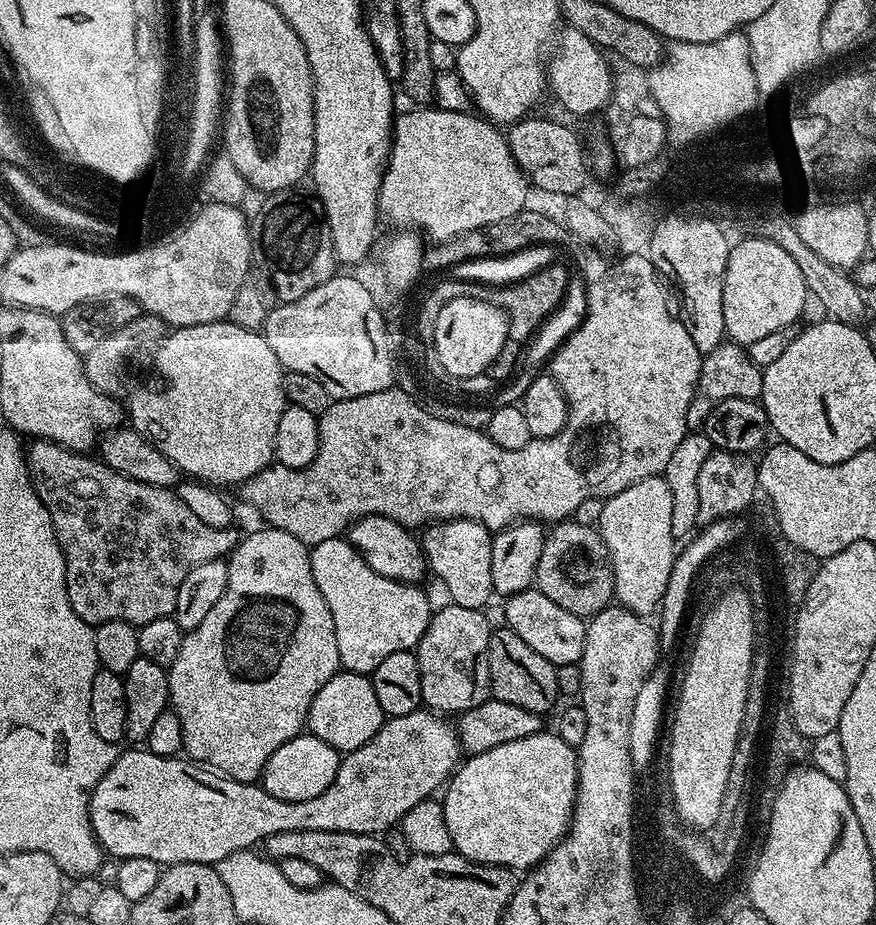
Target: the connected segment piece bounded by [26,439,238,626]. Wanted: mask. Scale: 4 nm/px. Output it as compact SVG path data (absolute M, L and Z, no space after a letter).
M33 439L29 444L32 445L27 445L26 448L28 473L42 506L46 506L46 510L52 519L52 525L66 562L66 594L70 598L70 606L74 606L74 614L78 614L78 618L82 618L82 622L93 626L102 622L126 622L139 626L146 622L154 622L154 618L172 616L174 602L178 602L178 586L182 586L182 578L186 578L186 574L190 574L190 570L194 570L194 566L202 566L202 562L227 557L236 548L238 535L236 536L237 529L235 527L215 528L214 526L206 526L206 522L201 522L189 510L186 502L178 499L173 489L150 486L146 482L126 478L115 472L114 469L107 468L103 462L91 455L83 452L72 452L69 448L64 448L61 444L55 444L49 440Z

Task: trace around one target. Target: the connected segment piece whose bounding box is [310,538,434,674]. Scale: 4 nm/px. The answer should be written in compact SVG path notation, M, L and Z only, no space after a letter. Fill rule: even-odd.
M344 538L311 545L310 551L314 582L318 582L318 590L322 590L322 598L326 598L326 606L330 606L330 614L334 618L334 634L338 638L341 669L370 674L383 660L390 658L390 654L415 649L422 634L426 634L426 626L432 621L434 611L434 604L428 601L423 587L403 584L397 580L382 578L382 574L374 574L374 570L366 566L366 562L356 553L356 549Z

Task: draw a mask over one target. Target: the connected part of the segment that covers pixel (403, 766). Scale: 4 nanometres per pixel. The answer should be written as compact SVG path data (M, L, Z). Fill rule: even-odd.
M417 710L410 714L385 719L384 725L378 730L378 734L374 734L374 738L370 738L370 742L366 742L366 746L358 746L358 750L347 753L341 759L334 782L330 782L330 786L326 786L326 790L322 790L322 794L318 794L318 798L306 798L306 802L282 802L282 798L274 798L274 794L270 794L259 783L247 784L246 782L231 780L229 776L223 775L205 765L198 764L195 760L181 758L180 756L154 754L143 747L136 746L133 747L136 748L133 752L121 751L116 757L114 766L110 766L110 770L106 770L104 777L92 789L92 797L88 800L88 818L92 823L92 833L96 835L96 841L100 843L101 849L107 855L109 852L110 855L116 856L115 858L120 860L126 858L150 858L150 862L158 862L161 866L170 864L210 864L215 866L219 864L222 858L226 858L235 852L246 852L255 849L257 846L263 845L264 841L274 834L283 834L286 830L291 832L294 830L334 830L335 832L366 834L367 836L384 834L380 832L386 831L387 828L395 829L400 821L404 819L406 813L414 810L414 806L418 806L418 802L435 797L447 785L452 773L456 771L461 763L460 738L456 734L455 727L451 723L447 724L444 720L447 719L443 715L431 710Z

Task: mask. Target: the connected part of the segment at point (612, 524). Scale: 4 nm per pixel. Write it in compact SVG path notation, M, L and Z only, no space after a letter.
M663 475L642 478L642 482L634 482L634 486L626 486L626 490L604 500L598 531L611 557L614 596L637 616L651 617L651 612L653 615L659 609L666 594L667 582L678 555L678 537L672 533L670 526L670 513L673 511L674 498L670 498L670 486L666 486Z

